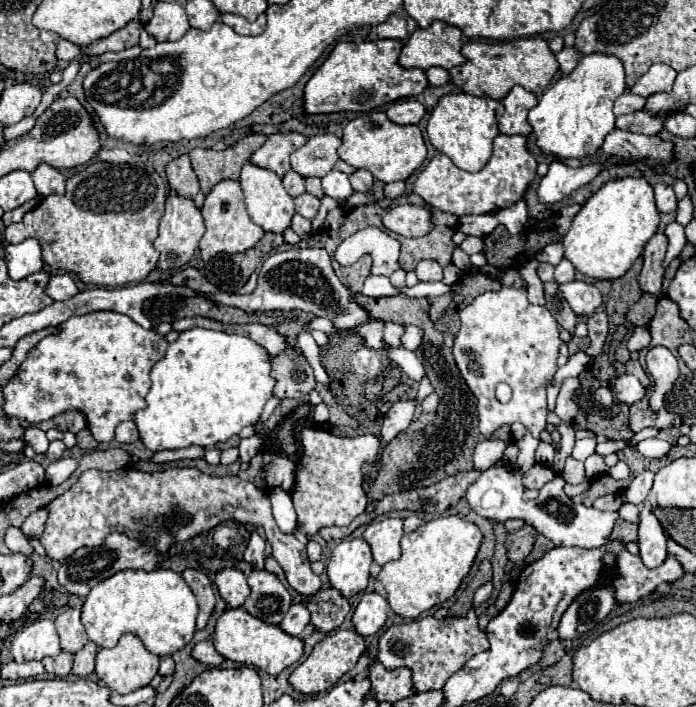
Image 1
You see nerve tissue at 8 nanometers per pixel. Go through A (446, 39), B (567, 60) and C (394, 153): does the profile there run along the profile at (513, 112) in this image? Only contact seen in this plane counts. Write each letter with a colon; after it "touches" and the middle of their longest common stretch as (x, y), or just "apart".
A: apart
B: apart
C: apart

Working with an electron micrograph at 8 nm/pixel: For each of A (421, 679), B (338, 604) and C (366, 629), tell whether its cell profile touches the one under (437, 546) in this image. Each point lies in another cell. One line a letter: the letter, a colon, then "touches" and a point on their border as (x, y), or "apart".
A: touches (415, 618)
B: apart
C: touches (387, 600)

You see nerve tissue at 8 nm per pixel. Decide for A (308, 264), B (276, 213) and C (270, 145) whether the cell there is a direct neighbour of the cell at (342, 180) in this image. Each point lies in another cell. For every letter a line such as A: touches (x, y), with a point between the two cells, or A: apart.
A: apart
B: apart
C: apart

